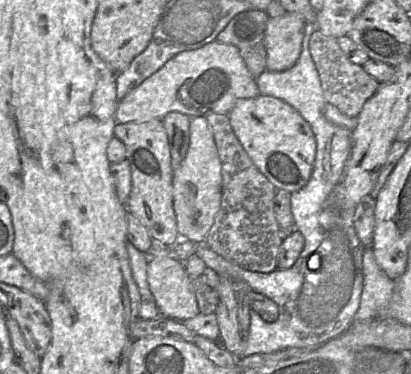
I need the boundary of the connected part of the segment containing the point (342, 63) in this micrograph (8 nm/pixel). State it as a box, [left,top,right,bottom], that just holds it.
[309,30,380,117]

